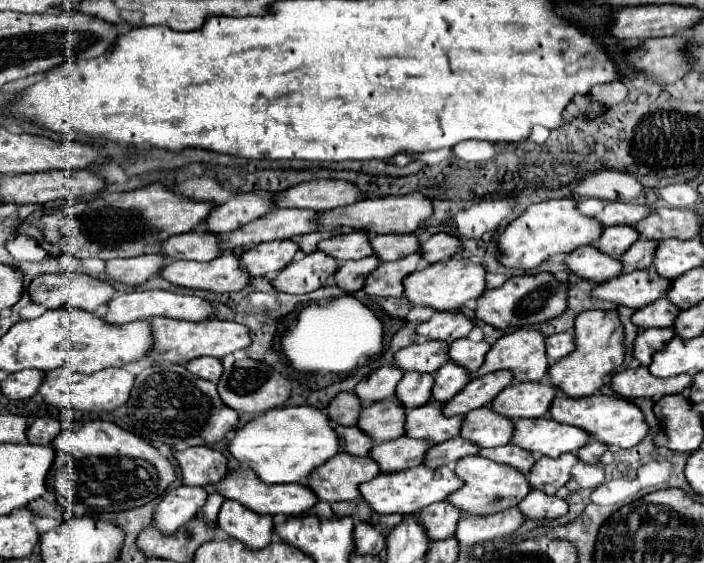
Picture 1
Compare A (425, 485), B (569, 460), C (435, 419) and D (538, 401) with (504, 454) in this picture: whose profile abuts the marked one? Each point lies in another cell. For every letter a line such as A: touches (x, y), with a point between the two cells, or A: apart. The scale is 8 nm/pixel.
A: apart
B: touches (532, 466)
C: apart
D: apart

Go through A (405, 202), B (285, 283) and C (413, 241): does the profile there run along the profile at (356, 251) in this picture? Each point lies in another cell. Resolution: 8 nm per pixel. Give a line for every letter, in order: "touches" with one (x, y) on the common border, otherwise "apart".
A: touches (363, 230)
B: touches (330, 255)
C: touches (370, 244)

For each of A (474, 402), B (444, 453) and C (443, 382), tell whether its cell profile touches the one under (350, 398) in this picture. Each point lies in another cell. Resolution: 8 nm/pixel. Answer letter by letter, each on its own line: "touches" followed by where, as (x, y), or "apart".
A: apart
B: apart
C: apart

